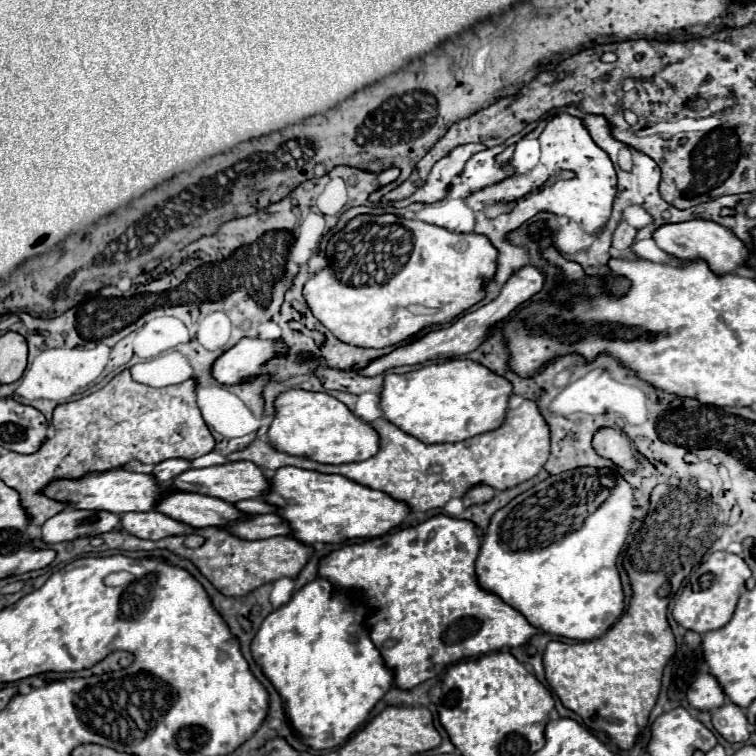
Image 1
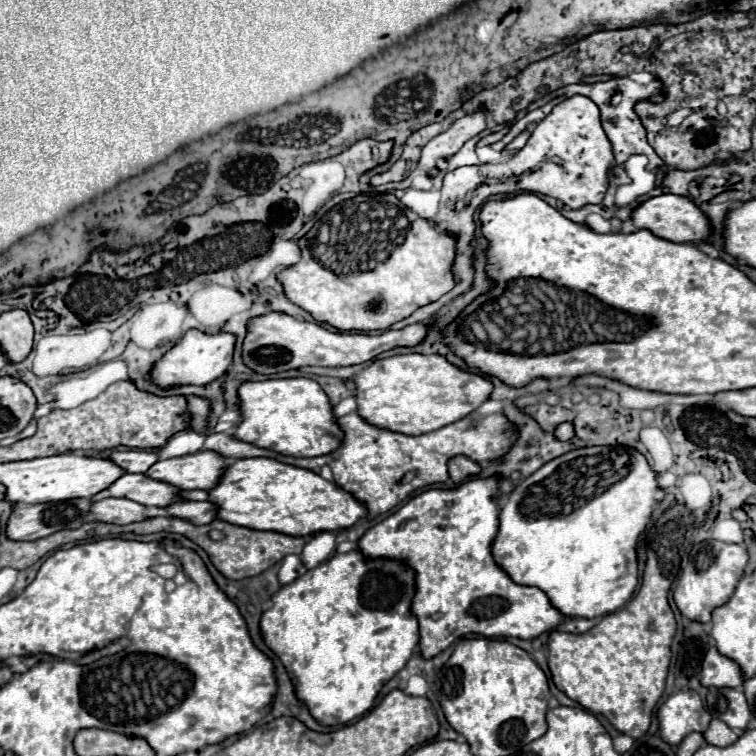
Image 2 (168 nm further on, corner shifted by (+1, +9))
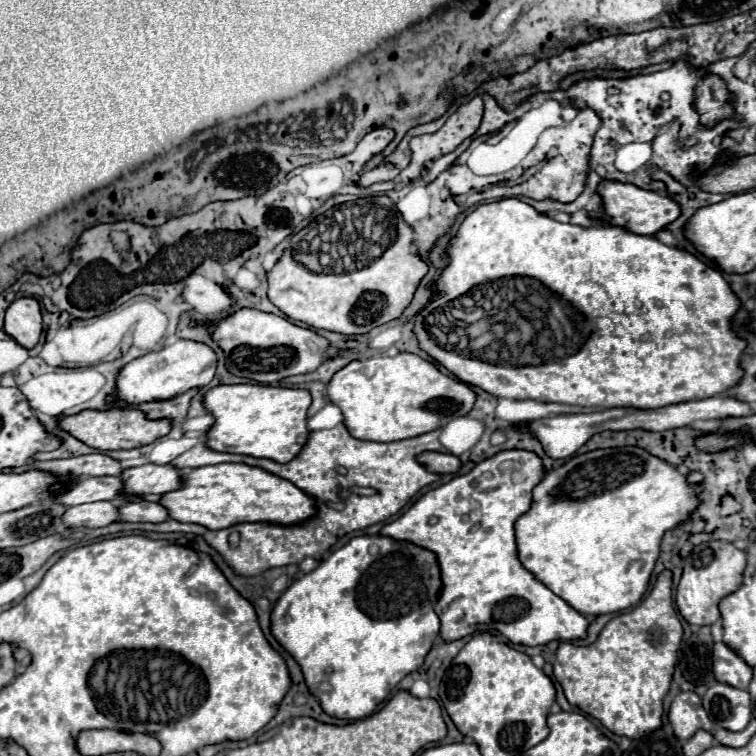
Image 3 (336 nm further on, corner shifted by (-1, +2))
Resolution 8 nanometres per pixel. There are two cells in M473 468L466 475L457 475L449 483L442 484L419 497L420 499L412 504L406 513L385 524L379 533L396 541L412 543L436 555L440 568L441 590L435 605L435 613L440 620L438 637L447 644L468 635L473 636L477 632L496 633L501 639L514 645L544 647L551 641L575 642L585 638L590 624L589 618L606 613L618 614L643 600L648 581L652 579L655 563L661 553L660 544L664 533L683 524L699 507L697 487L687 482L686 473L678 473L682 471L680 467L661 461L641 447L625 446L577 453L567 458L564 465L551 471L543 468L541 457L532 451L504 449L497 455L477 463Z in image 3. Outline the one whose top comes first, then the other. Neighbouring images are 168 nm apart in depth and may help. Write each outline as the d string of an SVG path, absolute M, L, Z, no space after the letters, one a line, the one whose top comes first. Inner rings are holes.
M635 446L604 448L581 454L577 453L567 458L564 465L560 465L557 469L545 471L542 479L533 487L531 507L526 513L520 515L514 524L517 557L522 567L532 573L537 581L548 587L555 595L566 601L572 609L588 618L606 615L606 613L618 614L636 606L640 600L643 600L649 585L648 581L652 579L655 563L661 553L660 544L664 533L683 524L688 517L694 515L699 507L697 487L687 482L684 471L683 473L678 473L678 471L682 471L680 467L665 463L645 449Z
M504 449L473 468L466 475L457 475L449 483L419 497L406 513L385 524L379 533L396 541L412 543L436 555L441 580L435 605L435 613L440 620L438 637L448 644L477 632L491 632L514 645L544 647L551 641L575 642L585 638L590 619L537 581L522 567L517 557L514 524L531 507L533 487L544 476L546 470L541 457L523 449Z

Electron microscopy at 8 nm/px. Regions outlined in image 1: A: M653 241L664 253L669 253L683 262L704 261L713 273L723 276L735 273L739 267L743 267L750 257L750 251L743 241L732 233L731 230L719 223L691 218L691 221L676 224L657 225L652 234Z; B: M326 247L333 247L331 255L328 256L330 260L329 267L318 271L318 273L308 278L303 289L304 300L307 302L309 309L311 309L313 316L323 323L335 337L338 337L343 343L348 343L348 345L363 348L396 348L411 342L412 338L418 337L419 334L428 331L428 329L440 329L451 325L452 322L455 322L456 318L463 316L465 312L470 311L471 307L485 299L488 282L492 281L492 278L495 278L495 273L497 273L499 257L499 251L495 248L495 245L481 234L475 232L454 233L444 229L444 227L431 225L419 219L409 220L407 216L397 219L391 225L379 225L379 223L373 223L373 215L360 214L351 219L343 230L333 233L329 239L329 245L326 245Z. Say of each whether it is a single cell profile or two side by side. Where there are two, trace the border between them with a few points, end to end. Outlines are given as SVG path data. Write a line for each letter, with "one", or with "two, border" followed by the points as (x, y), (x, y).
A: one
B: one

